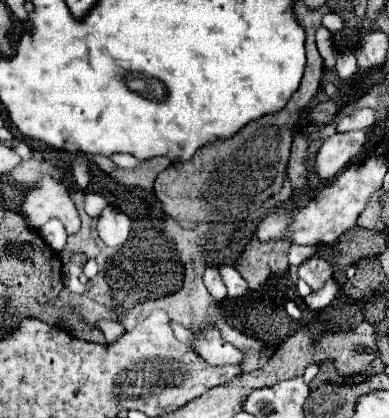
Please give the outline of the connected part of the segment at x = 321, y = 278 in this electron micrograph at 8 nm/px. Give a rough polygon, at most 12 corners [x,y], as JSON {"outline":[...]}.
{"outline":[[307,260],[298,278],[313,290],[324,286],[333,273],[325,260]]}

